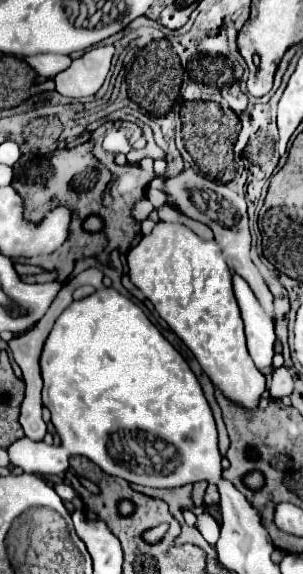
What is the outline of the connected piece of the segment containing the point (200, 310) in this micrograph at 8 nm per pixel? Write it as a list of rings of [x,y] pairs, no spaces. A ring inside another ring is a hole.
[[[157,223],[149,235],[143,235],[141,241],[127,253],[127,275],[131,283],[153,303],[159,317],[171,327],[171,331],[189,347],[203,371],[211,381],[221,387],[221,391],[239,405],[251,409],[257,405],[261,393],[267,389],[267,377],[255,367],[247,353],[243,321],[239,305],[231,287],[231,269],[227,267],[221,249],[215,241],[203,241],[185,225]]]

